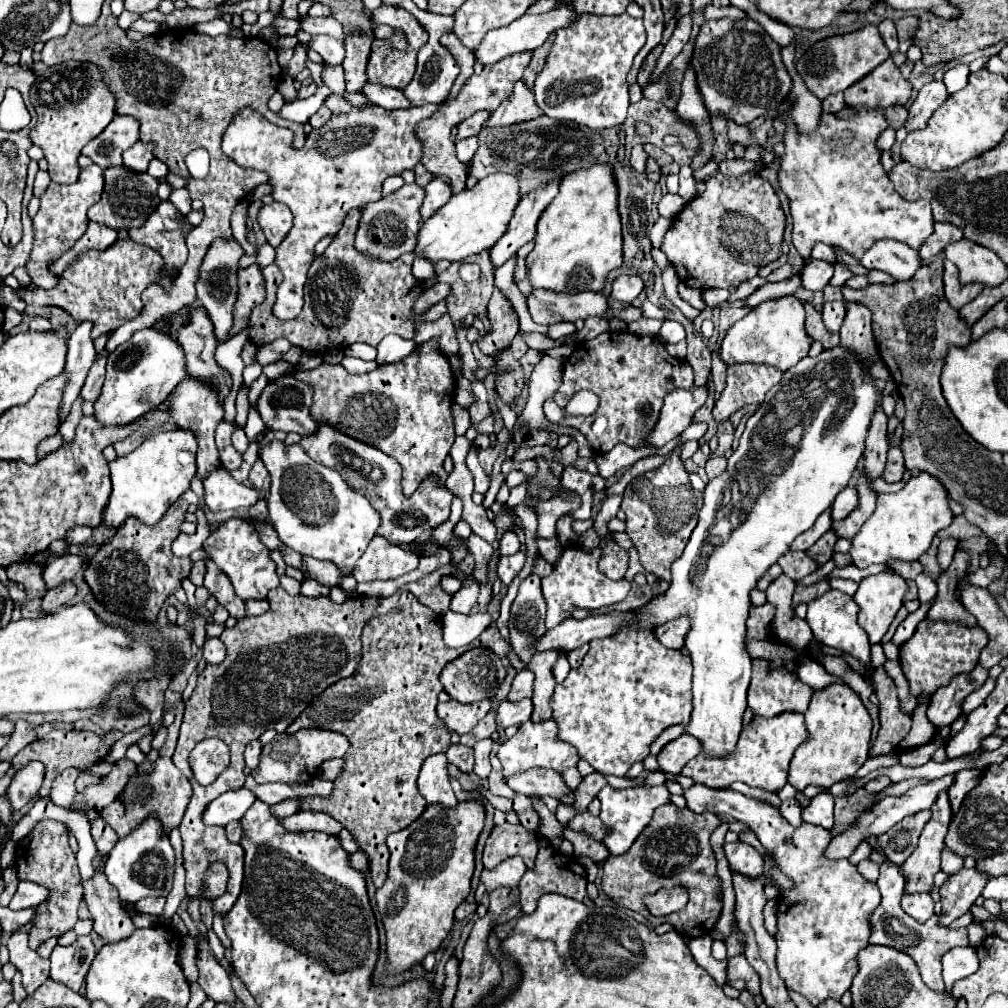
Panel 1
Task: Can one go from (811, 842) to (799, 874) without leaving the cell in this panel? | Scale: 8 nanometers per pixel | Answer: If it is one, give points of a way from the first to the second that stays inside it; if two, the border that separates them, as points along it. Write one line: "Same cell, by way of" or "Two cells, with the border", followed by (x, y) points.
Same cell, by way of (809, 858)

